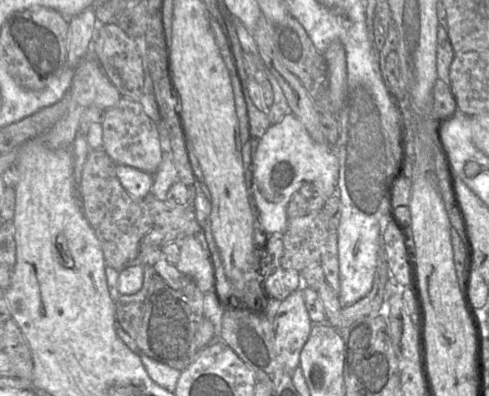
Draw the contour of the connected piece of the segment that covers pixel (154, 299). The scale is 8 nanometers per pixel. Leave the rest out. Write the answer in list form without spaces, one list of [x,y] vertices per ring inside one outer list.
[[[142,247],[137,260],[144,270],[142,288],[135,294],[120,295],[115,301],[119,326],[149,358],[184,371],[202,349],[196,345],[196,333],[204,318],[203,293],[195,281],[170,264],[160,247]]]

